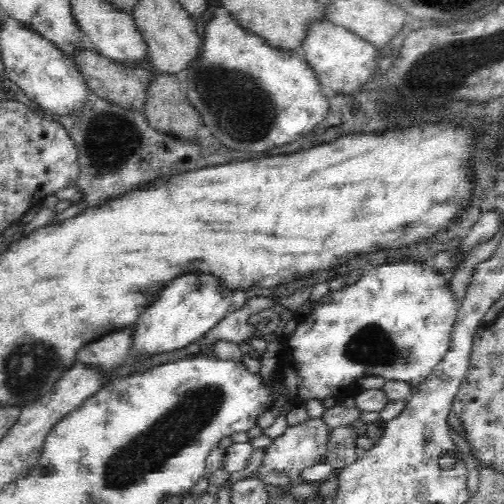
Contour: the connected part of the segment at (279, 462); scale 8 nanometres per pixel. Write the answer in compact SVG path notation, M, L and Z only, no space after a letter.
M322 417L314 420L307 419L302 424L290 426L284 434L274 438L272 444L264 450L262 465L256 473L270 489L287 488L289 483L298 480L304 468L324 461L330 438L331 429Z

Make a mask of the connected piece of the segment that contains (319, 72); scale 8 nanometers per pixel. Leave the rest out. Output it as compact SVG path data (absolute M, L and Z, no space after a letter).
M327 19L310 22L298 46L298 52L314 71L318 84L326 95L340 91L351 93L360 90L360 87L368 82L372 83L375 78L374 50L374 45L366 42L361 36Z

